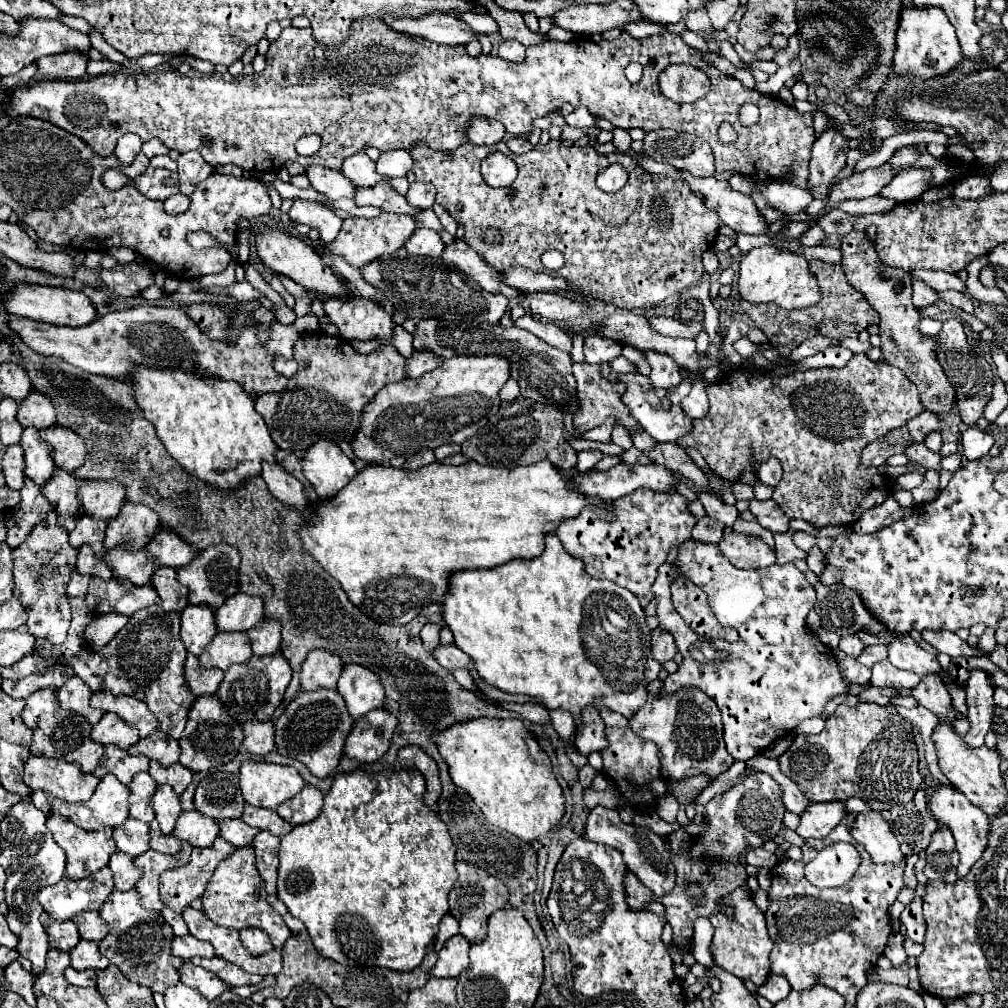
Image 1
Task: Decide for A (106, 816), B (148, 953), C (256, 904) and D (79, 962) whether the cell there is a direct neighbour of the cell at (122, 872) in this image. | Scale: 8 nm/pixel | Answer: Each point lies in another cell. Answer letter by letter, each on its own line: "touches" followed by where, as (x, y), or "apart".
A: apart
B: touches (124, 890)
C: apart
D: apart

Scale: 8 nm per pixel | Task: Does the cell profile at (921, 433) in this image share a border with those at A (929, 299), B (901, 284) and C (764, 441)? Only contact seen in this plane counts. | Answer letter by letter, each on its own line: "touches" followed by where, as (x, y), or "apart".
A: apart
B: touches (931, 411)
C: touches (914, 417)

